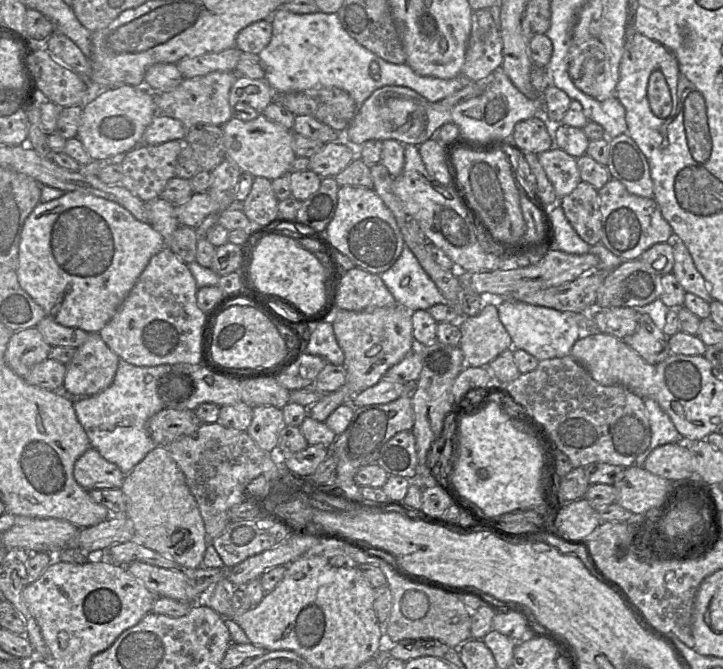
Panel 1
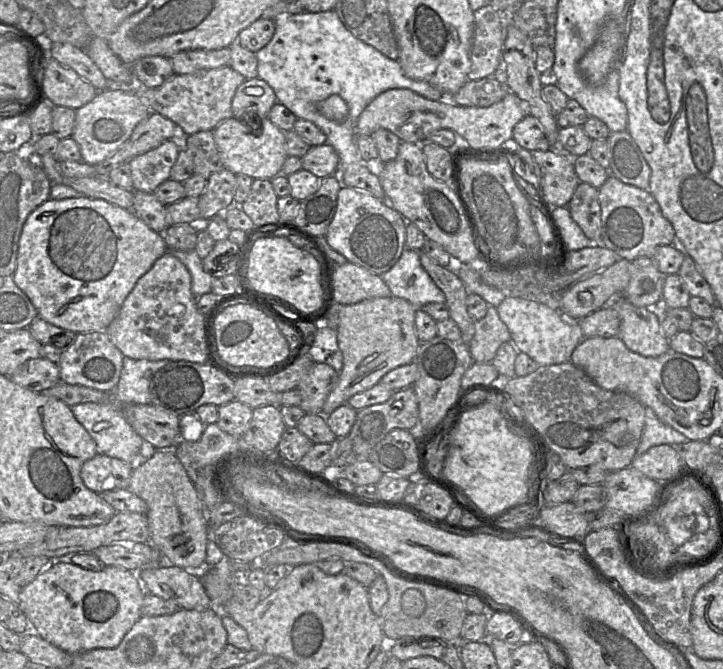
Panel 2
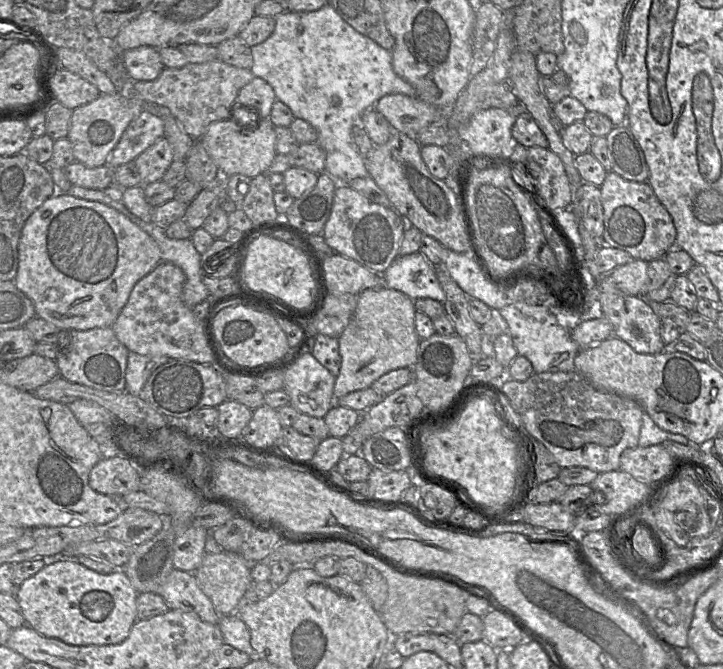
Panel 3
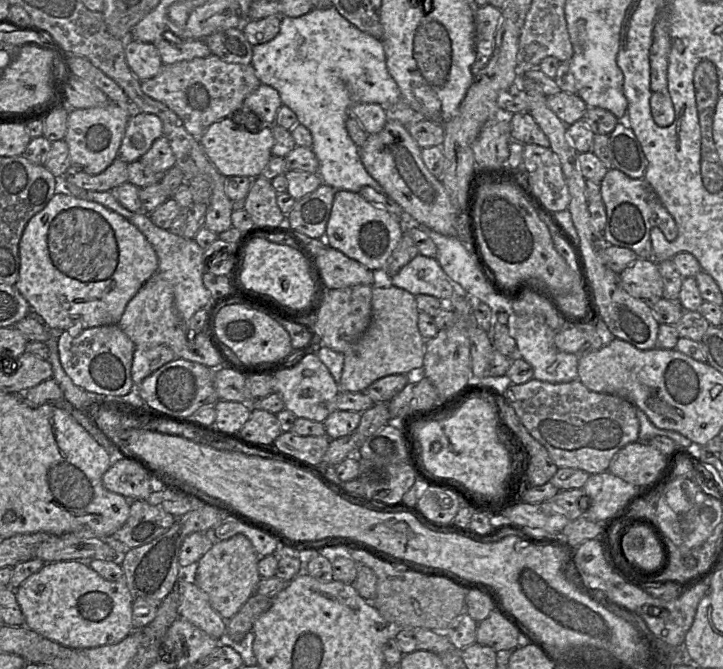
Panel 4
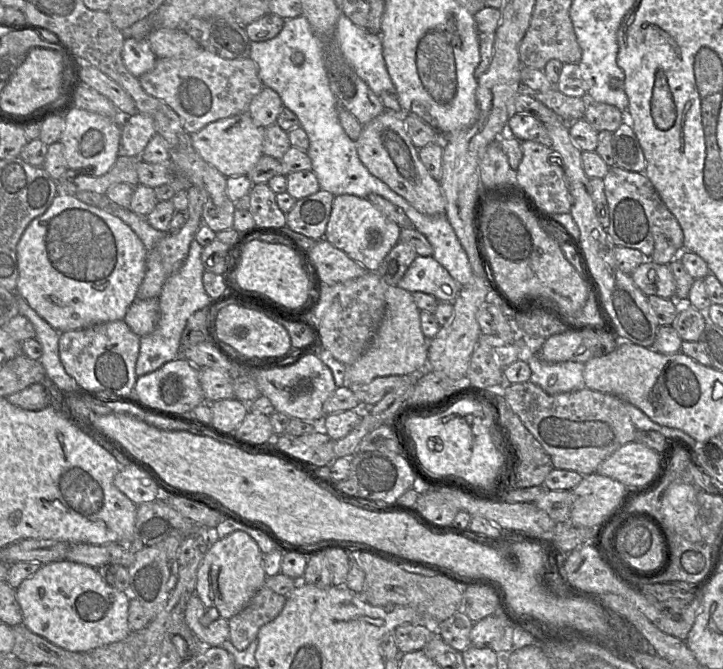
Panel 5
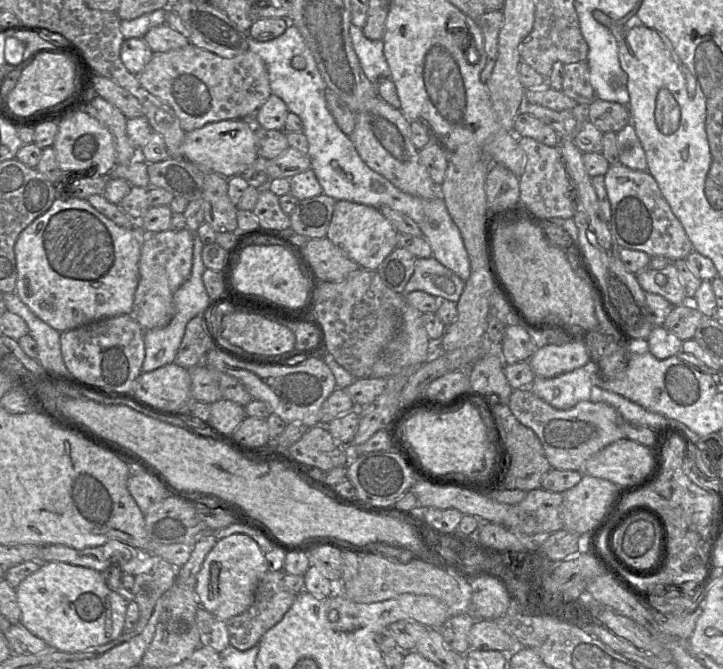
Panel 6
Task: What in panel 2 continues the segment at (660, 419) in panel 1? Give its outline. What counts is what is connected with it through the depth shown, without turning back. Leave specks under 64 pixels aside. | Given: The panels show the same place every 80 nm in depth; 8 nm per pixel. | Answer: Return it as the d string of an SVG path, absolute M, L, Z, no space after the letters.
M645 407L645 425L636 455L645 453L655 445L680 444L689 440L685 435L661 421L651 408Z

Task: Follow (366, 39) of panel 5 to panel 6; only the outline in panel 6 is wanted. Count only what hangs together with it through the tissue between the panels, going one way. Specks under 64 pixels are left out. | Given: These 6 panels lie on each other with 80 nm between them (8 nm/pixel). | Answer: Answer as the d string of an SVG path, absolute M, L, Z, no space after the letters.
M351 24L349 28L353 49L368 80L376 84L378 80L390 77L390 69L384 55L382 40L370 40L361 28Z

